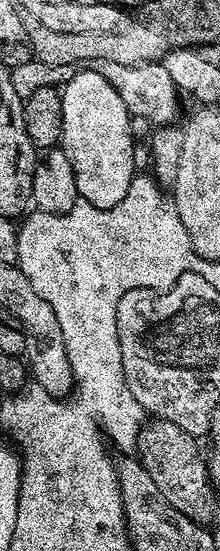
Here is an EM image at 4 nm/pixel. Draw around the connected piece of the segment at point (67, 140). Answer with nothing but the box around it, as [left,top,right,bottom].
[60,70,135,208]

